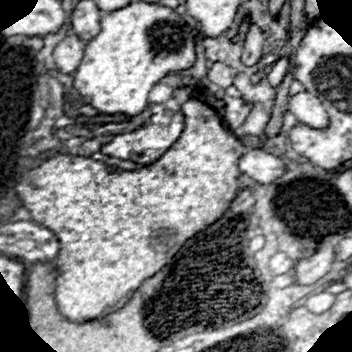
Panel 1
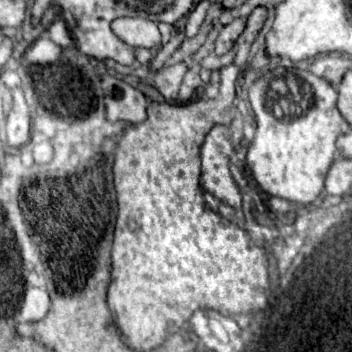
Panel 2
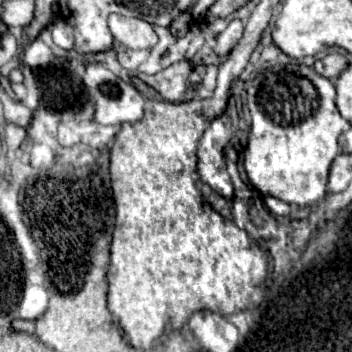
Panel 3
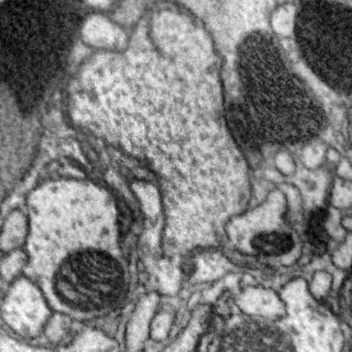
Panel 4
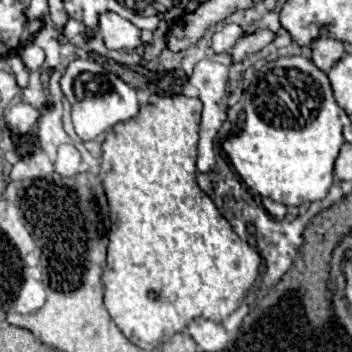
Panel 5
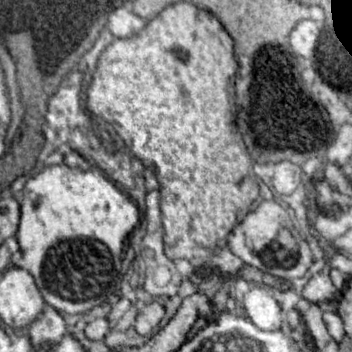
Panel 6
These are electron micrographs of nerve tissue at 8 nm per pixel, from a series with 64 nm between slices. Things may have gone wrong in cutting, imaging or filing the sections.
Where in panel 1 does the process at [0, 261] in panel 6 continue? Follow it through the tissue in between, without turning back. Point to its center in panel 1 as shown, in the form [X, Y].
[87, 16]

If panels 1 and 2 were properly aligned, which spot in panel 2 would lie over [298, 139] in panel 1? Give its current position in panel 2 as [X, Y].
[127, 57]

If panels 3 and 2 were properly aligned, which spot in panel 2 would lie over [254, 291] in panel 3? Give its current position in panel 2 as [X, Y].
[254, 291]

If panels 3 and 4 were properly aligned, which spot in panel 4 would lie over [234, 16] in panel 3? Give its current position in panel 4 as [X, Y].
[161, 346]

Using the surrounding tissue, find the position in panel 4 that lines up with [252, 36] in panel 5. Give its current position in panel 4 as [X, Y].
[138, 331]

